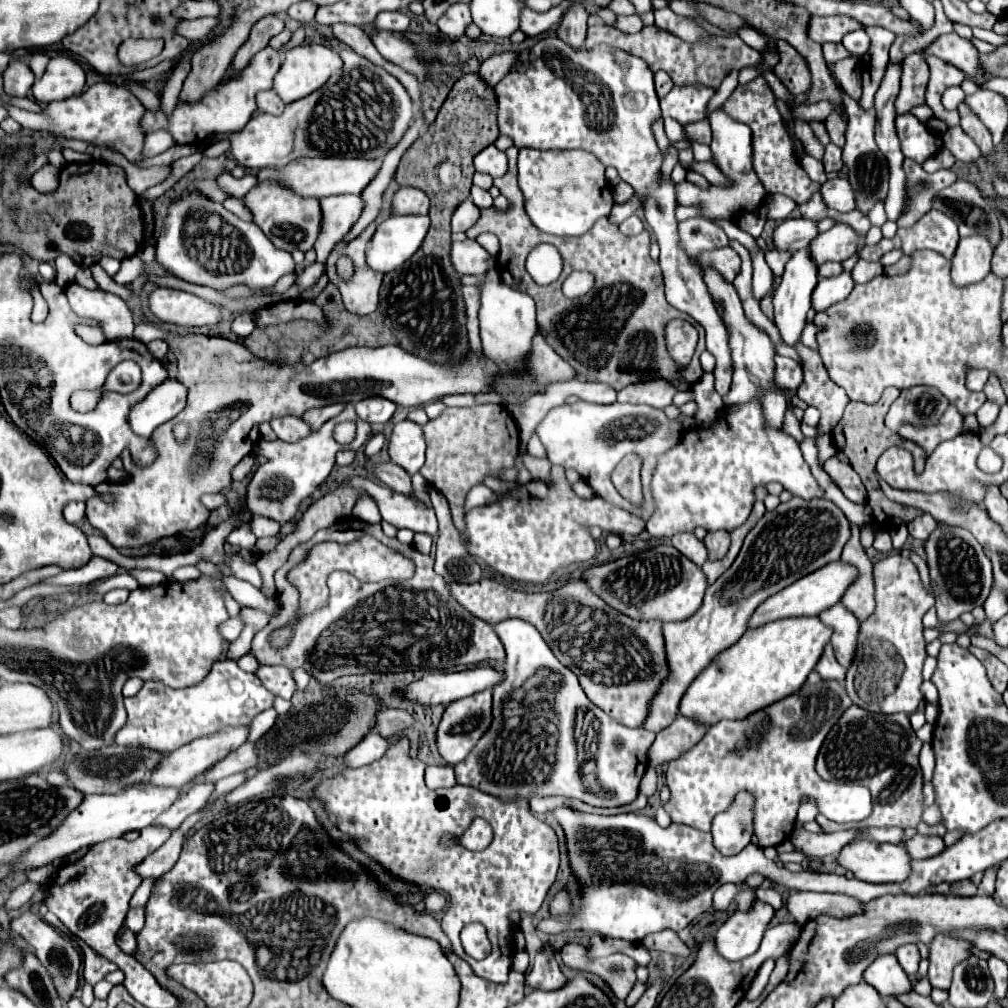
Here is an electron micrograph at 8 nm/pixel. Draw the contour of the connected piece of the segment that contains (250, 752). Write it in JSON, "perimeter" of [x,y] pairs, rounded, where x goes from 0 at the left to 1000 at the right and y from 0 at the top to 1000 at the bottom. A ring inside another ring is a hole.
{"perimeter":[[[241,737],[237,743],[233,743],[229,749],[225,749],[221,755],[217,755],[211,763],[207,763],[201,771],[193,773],[191,777],[205,777],[205,775],[217,775],[219,771],[249,763],[257,757],[257,747],[253,747],[253,737]]]}

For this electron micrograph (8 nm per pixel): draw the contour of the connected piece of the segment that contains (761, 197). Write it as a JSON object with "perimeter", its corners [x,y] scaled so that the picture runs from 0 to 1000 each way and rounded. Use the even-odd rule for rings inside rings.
{"perimeter":[[[711,106],[705,110],[703,114],[703,122],[707,128],[707,142],[705,142],[705,150],[709,156],[711,166],[727,178],[727,186],[717,188],[717,186],[703,186],[703,188],[693,188],[691,184],[678,180],[672,184],[672,199],[676,203],[695,203],[697,211],[701,215],[719,215],[719,217],[733,217],[737,211],[749,209],[753,207],[753,203],[759,199],[761,189],[755,184],[753,176],[749,174],[747,166],[745,166],[745,128],[733,120],[729,120],[727,116],[723,116],[717,106]]]}

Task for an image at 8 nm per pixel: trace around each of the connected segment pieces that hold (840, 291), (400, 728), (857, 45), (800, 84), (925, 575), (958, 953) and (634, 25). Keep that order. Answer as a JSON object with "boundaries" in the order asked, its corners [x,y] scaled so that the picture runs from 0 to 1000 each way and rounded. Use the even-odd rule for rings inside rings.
{"boundaries":[[[[836,269],[834,273],[824,275],[824,277],[813,277],[813,281],[807,289],[807,299],[805,299],[807,307],[816,309],[826,301],[836,299],[844,291],[846,285],[848,285],[848,279],[842,269]]],[[[380,703],[374,709],[374,719],[372,725],[384,733],[392,731],[394,727],[400,727],[402,723],[412,719],[412,711],[410,707],[402,705],[402,703]]],[[[850,29],[836,37],[836,45],[846,57],[856,57],[862,51],[862,37],[856,29]]],[[[771,41],[771,49],[775,55],[773,63],[769,64],[771,76],[785,92],[799,92],[805,82],[805,72],[799,59],[779,41]]],[[[905,549],[903,555],[910,563],[916,580],[918,582],[922,582],[922,580],[924,578],[924,574],[923,574],[922,564],[921,564],[919,557],[917,555],[915,555],[909,549]]],[[[928,930],[922,936],[922,973],[926,979],[941,981],[943,963],[949,955],[961,949],[961,934],[945,932],[945,930]]],[[[624,15],[624,17],[614,17],[612,25],[614,31],[618,33],[634,33],[634,29],[638,29],[638,21],[634,15]]]]}

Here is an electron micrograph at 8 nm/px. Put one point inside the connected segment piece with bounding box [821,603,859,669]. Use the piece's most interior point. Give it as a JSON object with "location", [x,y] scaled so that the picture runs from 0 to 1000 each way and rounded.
{"location":[838,621]}

